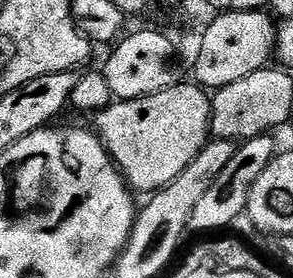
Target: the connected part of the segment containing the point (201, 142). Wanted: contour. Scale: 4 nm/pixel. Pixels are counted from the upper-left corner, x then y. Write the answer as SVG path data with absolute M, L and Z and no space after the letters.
M180 84L148 98L112 101L94 115L93 126L132 191L150 196L168 186L201 153L211 133L211 98L198 85Z

